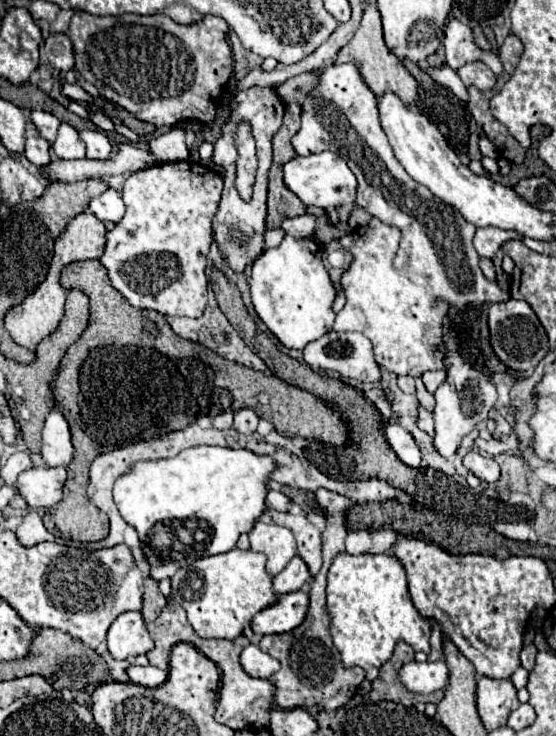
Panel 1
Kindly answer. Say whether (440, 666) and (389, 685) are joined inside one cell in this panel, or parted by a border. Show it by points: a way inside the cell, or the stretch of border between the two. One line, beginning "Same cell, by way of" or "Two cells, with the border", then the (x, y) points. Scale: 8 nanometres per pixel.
Two cells, with the border (400, 669), (398, 679), (401, 681), (401, 684), (411, 692), (422, 695), (429, 695), (433, 692), (439, 691), (440, 689), (443, 689)

